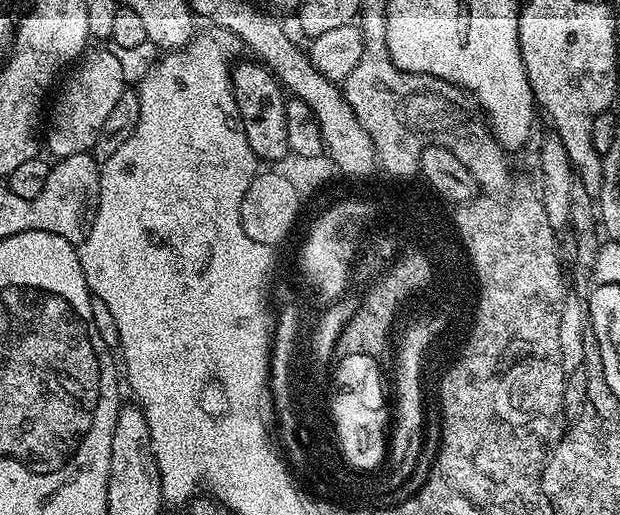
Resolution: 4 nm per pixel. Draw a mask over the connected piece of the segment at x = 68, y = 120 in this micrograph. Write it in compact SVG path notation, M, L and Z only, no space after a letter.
M95 50L87 51L77 66L71 71L72 76L69 78L64 92L54 108L52 116L52 126L48 132L48 148L55 155L55 159L62 159L66 156L85 154L91 151L99 138L104 122L114 108L114 105L120 99L120 96L126 89L126 83L123 78L122 65L112 50Z

